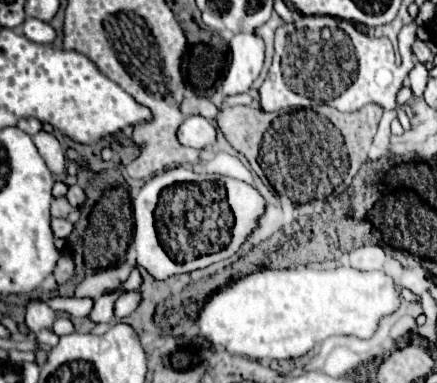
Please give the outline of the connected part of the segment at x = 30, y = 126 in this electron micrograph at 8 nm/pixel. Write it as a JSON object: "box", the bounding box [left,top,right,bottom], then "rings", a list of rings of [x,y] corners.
{"box":[18,118,42,136],"rings":[[[22,118],[22,120],[18,122],[18,128],[24,130],[26,134],[34,136],[34,134],[38,134],[38,132],[42,130],[42,122],[40,122],[38,118]]]}

